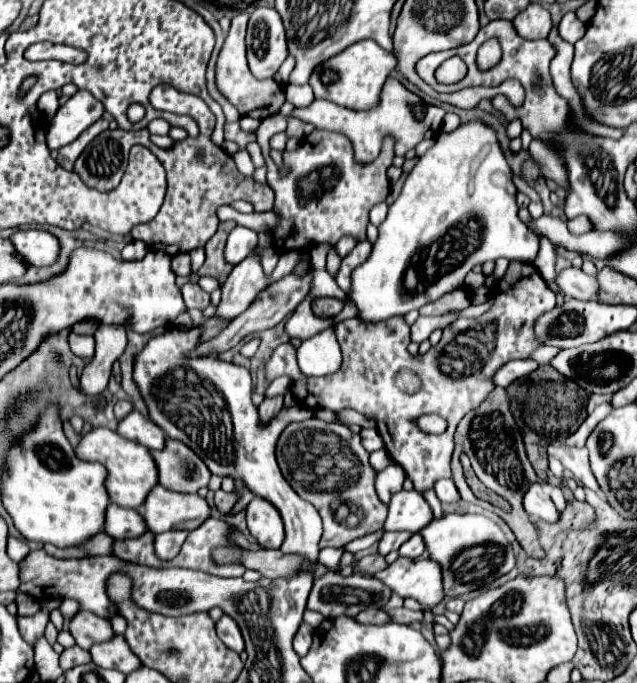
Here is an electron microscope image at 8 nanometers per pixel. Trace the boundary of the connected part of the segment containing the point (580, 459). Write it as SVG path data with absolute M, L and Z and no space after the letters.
M554 439L548 445L548 455L554 455L562 461L562 465L588 489L592 491L600 491L590 465L588 465L588 451L586 447L568 447L566 441L562 439Z

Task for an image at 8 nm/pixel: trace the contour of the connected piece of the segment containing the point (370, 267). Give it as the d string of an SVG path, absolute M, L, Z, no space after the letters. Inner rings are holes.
M472 121L472 123L466 123L466 125L460 125L456 131L452 133L440 133L436 137L436 143L434 147L430 147L426 151L426 155L422 155L418 159L418 163L414 165L414 169L408 173L404 185L402 185L402 191L398 195L398 199L390 205L390 211L388 211L388 217L378 225L378 239L376 243L372 243L372 251L368 255L368 259L356 267L352 271L352 287L350 287L350 293L348 293L348 301L352 305L356 305L356 317L362 321L362 323L378 323L378 321L386 321L390 317L396 317L396 315L406 315L408 311L412 309L420 309L422 305L426 303L432 303L436 299L440 299L440 295L448 293L448 291L454 291L458 289L460 285L464 285L464 277L468 275L468 271L478 265L478 263L484 263L484 261L492 261L492 259L510 259L510 261L522 261L522 263L530 263L534 265L534 259L538 255L538 249L540 249L540 241L538 237L526 229L526 225L518 219L518 205L516 205L516 187L512 183L512 171L500 151L500 145L496 141L496 133L486 127L484 123L480 121Z

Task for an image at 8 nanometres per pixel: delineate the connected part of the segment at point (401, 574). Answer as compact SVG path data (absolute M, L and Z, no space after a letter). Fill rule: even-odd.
M398 557L388 569L378 571L374 579L392 587L400 597L414 597L426 607L442 599L442 573L440 565L432 559L404 559Z

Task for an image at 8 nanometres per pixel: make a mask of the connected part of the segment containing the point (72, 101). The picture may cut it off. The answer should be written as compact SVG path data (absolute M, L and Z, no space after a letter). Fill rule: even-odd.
M80 89L56 111L48 131L48 147L54 151L72 143L82 131L96 123L104 111L104 105L92 93Z

